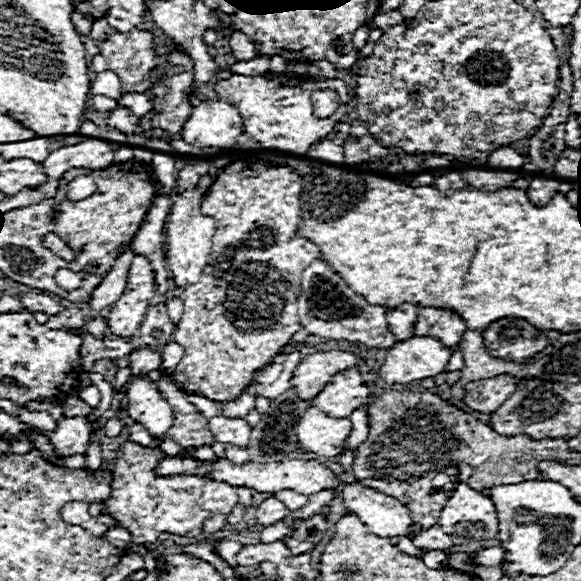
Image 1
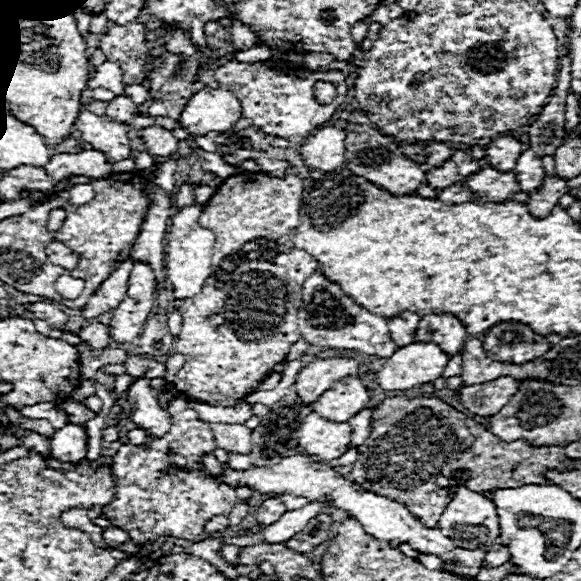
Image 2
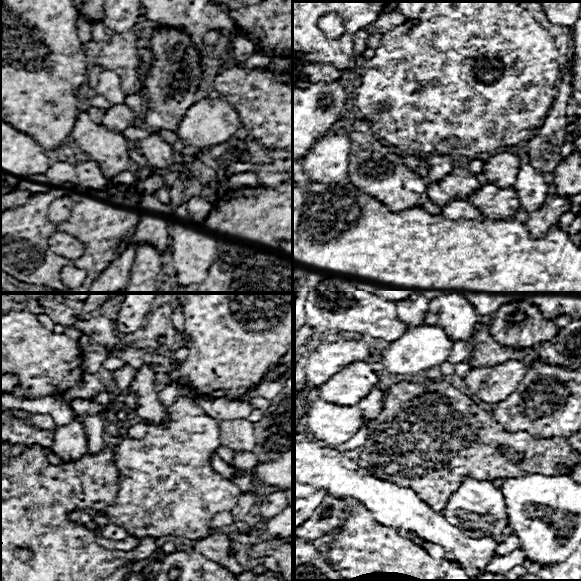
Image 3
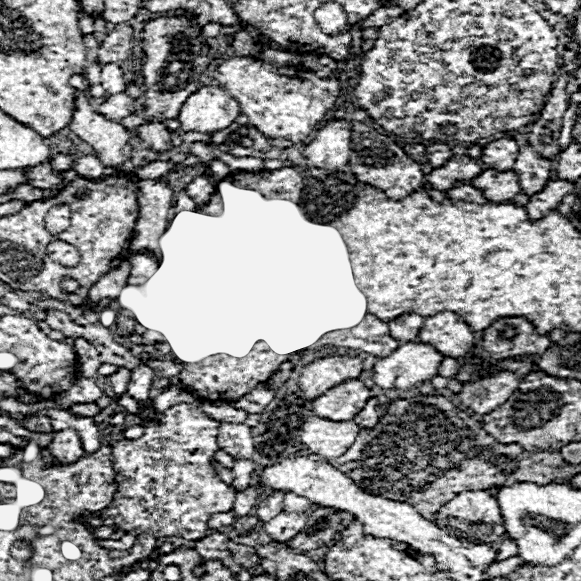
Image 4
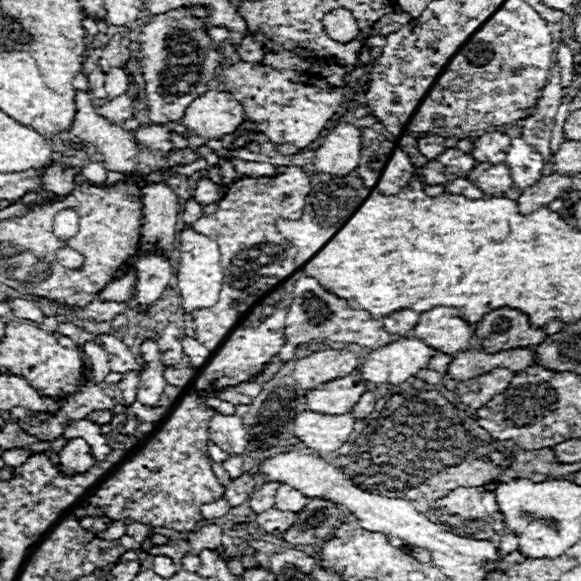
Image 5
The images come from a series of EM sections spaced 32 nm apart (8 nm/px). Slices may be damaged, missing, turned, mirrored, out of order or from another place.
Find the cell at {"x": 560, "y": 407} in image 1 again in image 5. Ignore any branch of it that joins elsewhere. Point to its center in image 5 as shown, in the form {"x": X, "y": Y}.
{"x": 541, "y": 408}

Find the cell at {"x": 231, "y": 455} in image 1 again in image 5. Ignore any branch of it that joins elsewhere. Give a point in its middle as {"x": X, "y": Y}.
{"x": 235, "y": 467}

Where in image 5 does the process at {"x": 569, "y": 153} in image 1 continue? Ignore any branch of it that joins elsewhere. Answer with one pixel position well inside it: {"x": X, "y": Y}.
{"x": 569, "y": 158}

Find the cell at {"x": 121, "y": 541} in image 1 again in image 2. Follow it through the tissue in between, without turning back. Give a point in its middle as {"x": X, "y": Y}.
{"x": 116, "y": 538}

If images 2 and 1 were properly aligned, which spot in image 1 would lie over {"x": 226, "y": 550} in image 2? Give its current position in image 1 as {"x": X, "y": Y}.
{"x": 226, "y": 548}

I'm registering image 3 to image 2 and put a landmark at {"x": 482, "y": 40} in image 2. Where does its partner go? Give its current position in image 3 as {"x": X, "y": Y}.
{"x": 483, "y": 50}

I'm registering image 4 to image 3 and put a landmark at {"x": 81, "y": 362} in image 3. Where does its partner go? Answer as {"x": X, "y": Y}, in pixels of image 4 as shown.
{"x": 78, "y": 367}

